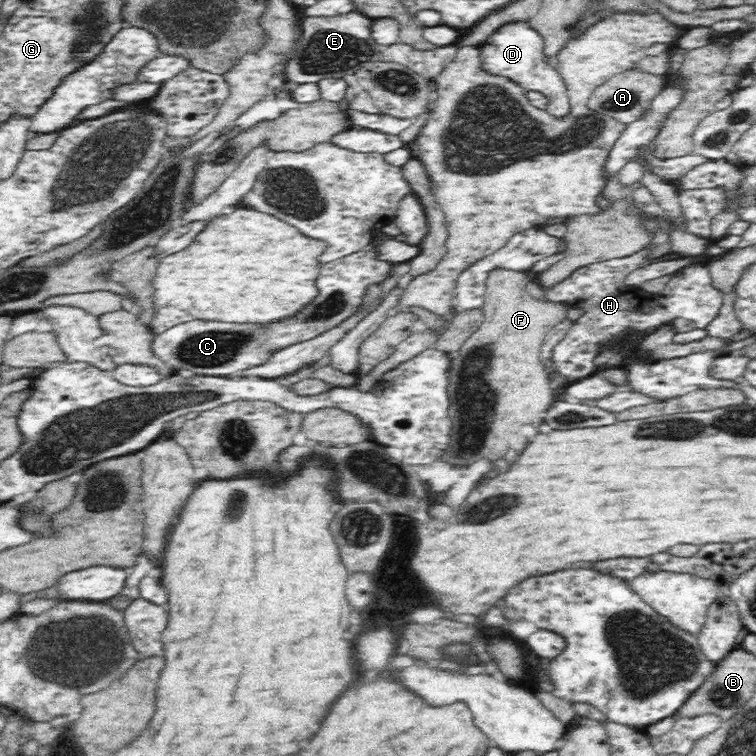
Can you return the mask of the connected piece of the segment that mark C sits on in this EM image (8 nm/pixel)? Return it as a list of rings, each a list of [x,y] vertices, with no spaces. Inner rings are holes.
[[[366,248],[356,255],[322,264],[318,280],[314,282],[318,295],[293,316],[266,323],[226,323],[218,320],[192,320],[175,325],[155,335],[152,342],[154,355],[162,360],[173,374],[194,374],[237,378],[250,368],[258,368],[283,348],[310,340],[341,324],[353,316],[362,303],[368,284],[384,281],[392,264],[376,259],[376,251]]]

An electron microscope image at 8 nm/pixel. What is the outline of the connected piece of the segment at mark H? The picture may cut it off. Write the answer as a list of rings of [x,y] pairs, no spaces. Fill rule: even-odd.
[[[651,243],[630,256],[582,265],[564,280],[558,280],[556,284],[544,288],[548,301],[564,304],[568,309],[582,309],[583,313],[552,352],[553,368],[560,376],[564,376],[566,380],[580,380],[594,374],[594,358],[604,348],[626,340],[626,336],[630,336],[632,332],[654,332],[678,318],[694,322],[696,329],[704,329],[716,318],[722,306],[723,293],[712,287],[708,262],[694,262],[680,268],[671,275],[668,286],[656,294],[646,290],[638,292],[641,290],[638,287],[626,285],[626,276],[644,266],[650,258],[650,252]]]

